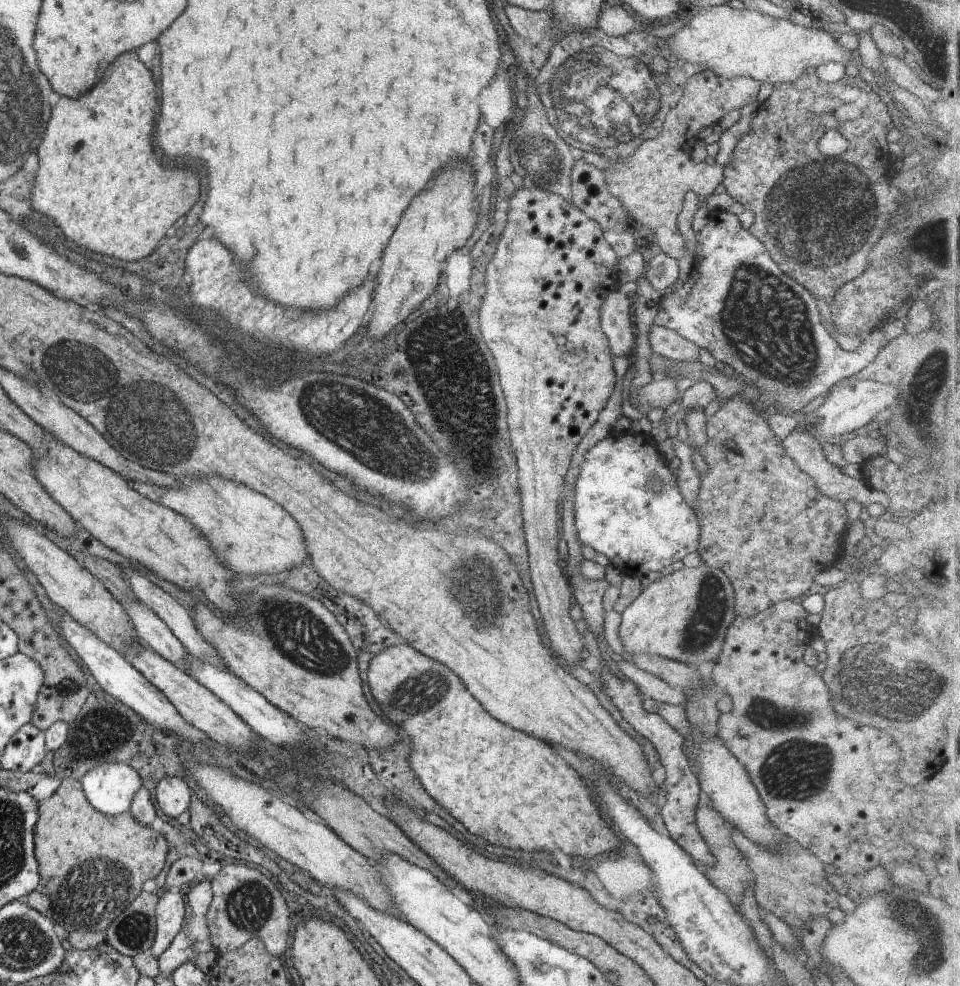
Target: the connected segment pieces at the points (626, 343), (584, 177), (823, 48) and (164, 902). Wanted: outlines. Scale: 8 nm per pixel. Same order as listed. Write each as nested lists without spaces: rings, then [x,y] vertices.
[[[614,287],[608,291],[603,303],[601,304],[601,329],[608,337],[609,347],[613,356],[632,356],[635,346],[636,333],[632,322],[630,321],[630,296],[626,296],[623,291]]]
[[[580,158],[575,160],[571,181],[572,202],[590,218],[598,221],[598,224],[603,228],[605,239],[611,244],[616,253],[617,260],[630,256],[636,250],[633,235],[636,222],[628,214],[622,201],[607,189],[605,174],[594,165],[588,164]]]
[[[727,3],[707,7],[706,10],[696,14],[690,22],[686,22],[671,39],[664,39],[665,43],[673,50],[675,55],[682,57],[690,63],[698,63],[702,66],[703,74],[710,75],[712,78],[735,76],[752,77],[758,80],[774,78],[776,68],[780,66],[780,76],[784,82],[796,80],[807,68],[822,66],[833,62],[844,66],[851,64],[856,58],[856,54],[851,50],[845,49],[838,43],[838,34],[824,31],[823,28],[812,29],[810,27],[799,27],[789,20],[775,19],[769,15],[764,15],[758,11],[751,11],[744,7],[736,9]]]
[[[166,888],[164,894],[159,897],[155,910],[157,931],[152,948],[149,950],[154,958],[158,958],[182,930],[185,908],[186,897],[178,890]]]

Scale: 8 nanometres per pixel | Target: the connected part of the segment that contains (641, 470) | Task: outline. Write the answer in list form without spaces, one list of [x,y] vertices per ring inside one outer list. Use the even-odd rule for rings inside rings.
[[[639,431],[618,436],[607,435],[586,453],[575,492],[572,493],[575,495],[577,516],[574,526],[580,542],[604,554],[624,576],[642,577],[648,572],[660,572],[697,550],[701,538],[700,518],[682,496],[679,486],[674,482],[673,469],[660,456],[654,439],[642,438]],[[652,474],[660,476],[664,482],[664,488],[658,494],[646,490]]]

